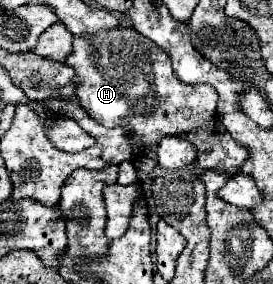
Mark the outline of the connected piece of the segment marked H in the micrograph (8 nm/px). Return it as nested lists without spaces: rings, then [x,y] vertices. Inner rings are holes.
[[[119,27],[109,31],[97,31],[93,35],[81,35],[73,39],[73,51],[67,55],[65,63],[77,71],[77,99],[83,109],[105,127],[133,127],[133,141],[149,147],[157,143],[165,135],[173,135],[179,131],[189,131],[197,125],[207,125],[215,119],[217,91],[209,85],[185,85],[173,75],[169,55],[157,47],[151,39],[145,39],[131,27]]]

